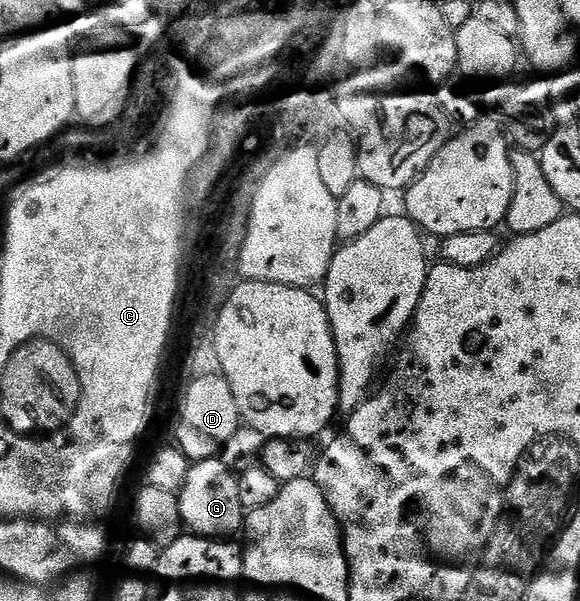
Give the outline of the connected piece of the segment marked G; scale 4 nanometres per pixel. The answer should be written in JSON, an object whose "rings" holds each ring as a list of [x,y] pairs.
{"rings":[[[220,459],[195,461],[188,471],[188,479],[178,494],[183,526],[191,534],[211,539],[226,539],[244,525],[244,511],[240,507],[240,487],[235,473]]]}

